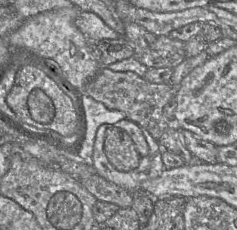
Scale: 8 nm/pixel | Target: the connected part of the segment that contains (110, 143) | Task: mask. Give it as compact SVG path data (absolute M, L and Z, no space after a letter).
M109 127L106 130L104 153L114 168L121 172L136 169L142 158L130 135L118 127Z

